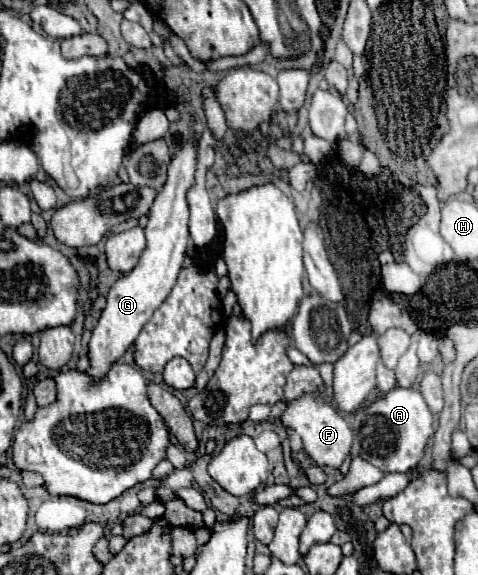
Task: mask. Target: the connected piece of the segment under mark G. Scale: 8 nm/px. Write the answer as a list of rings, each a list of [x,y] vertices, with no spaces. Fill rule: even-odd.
[[[189,138],[183,146],[177,148],[177,154],[171,158],[167,182],[149,210],[149,222],[145,228],[147,246],[139,258],[139,264],[127,276],[121,276],[107,294],[107,306],[101,312],[99,324],[95,326],[89,342],[91,366],[87,368],[87,372],[91,376],[107,374],[109,366],[117,362],[125,354],[125,350],[135,342],[141,328],[147,324],[147,320],[153,316],[153,312],[161,306],[161,302],[169,296],[171,288],[175,286],[177,274],[189,250],[187,192],[195,184],[195,170],[197,170],[197,142]]]

